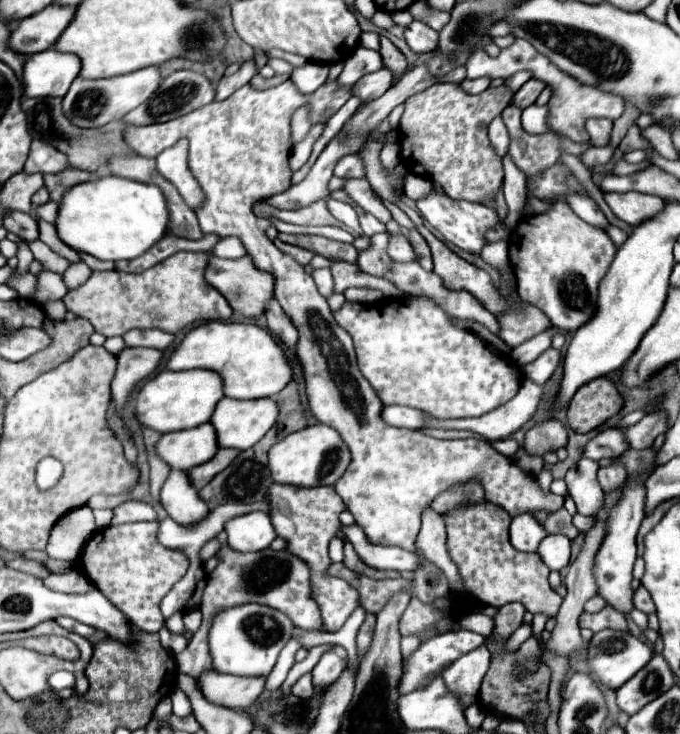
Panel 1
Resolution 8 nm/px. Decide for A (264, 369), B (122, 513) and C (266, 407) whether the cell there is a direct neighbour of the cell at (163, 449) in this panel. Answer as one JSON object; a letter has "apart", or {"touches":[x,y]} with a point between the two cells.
{"A":"apart","B":"apart","C":{"touches":[215,434]}}

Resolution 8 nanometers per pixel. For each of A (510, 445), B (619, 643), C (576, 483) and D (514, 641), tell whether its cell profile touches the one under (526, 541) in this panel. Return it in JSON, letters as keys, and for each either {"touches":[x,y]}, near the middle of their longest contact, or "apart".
{"A":"apart","B":"apart","C":"apart","D":"apart"}

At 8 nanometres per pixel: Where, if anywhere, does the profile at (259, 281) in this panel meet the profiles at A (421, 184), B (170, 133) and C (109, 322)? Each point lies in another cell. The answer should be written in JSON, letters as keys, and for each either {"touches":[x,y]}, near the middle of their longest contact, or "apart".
{"A":"apart","B":{"touches":[263,271]},"C":{"touches":[216,288]}}

